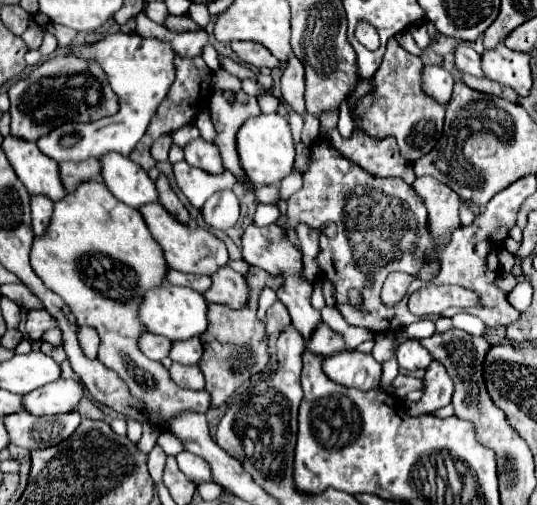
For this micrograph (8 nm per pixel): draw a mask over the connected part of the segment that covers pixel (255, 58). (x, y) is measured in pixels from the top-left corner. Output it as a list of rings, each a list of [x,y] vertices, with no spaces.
[[[232,41],[232,49],[242,61],[246,61],[254,67],[273,69],[278,67],[280,63],[266,47],[260,43],[254,43],[254,41]]]

